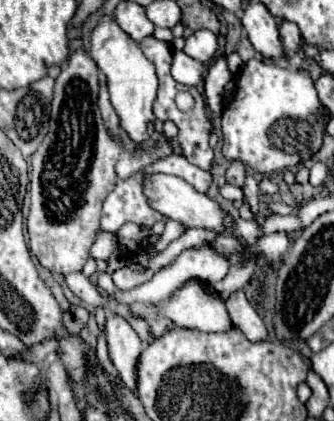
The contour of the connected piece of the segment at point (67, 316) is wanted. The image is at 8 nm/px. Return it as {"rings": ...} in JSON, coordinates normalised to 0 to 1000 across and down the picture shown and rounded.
{"rings":[[[213,727],[195,746],[189,746],[189,765],[195,765],[195,779],[213,789],[213,793],[237,793],[243,779],[254,774],[266,746],[254,732],[243,727]]]}

